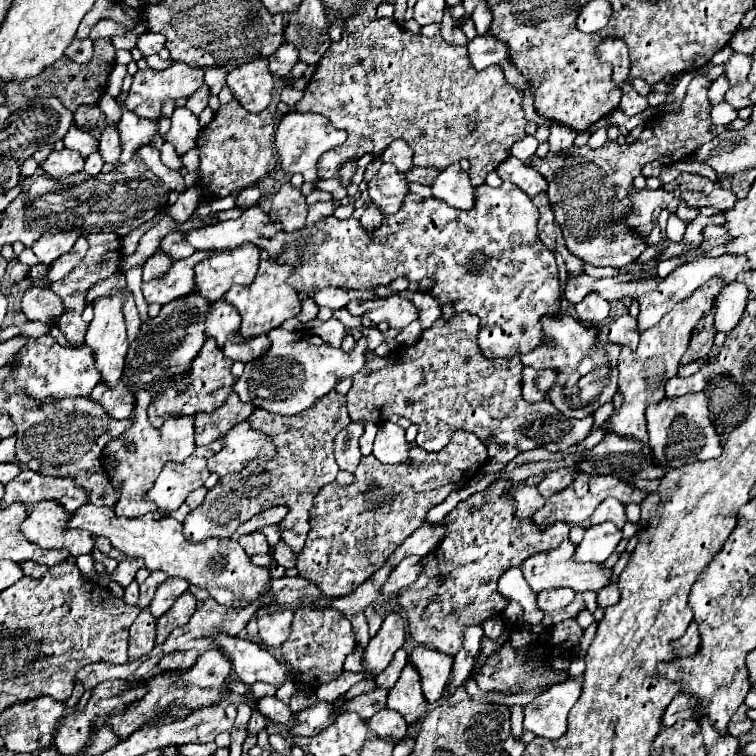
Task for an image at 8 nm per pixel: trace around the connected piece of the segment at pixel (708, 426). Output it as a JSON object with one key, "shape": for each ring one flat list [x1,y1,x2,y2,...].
{"shape":[[688,393,680,399,664,399,658,405,650,405,646,411,646,419,652,445,652,459,656,459,656,463,660,465,674,469,680,465,706,461,722,455,722,441,712,425,708,399,704,393]]}

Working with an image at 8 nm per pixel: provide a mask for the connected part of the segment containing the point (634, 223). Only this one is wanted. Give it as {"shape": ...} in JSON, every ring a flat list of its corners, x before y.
{"shape":[[650,189,634,191,630,195,630,199,632,199,632,211,628,213,626,223,630,227,634,227,640,237,648,239,650,231,654,229,654,227,650,227,652,225,652,213,656,209,662,209,662,189,658,189,658,191,650,191]]}

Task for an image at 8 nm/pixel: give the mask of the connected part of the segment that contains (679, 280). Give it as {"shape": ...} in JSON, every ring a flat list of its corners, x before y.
{"shape":[[722,255,722,257,696,257,694,261,676,267,666,279,660,277,650,277,650,279,642,279,642,281,628,281,628,283,618,283,616,277,608,277,608,279,594,279,588,275,568,275,568,281,564,285,564,297,576,305,580,303,580,299,584,299,584,295,588,295,590,291,596,291,598,295,602,295,608,301,616,301,616,299,624,299,624,297,632,297,640,301,640,313,638,313,638,333,654,327,660,317,664,313,668,313,678,301,684,301,688,295,692,295,696,291,696,287,702,287,706,281,710,281,712,277,722,279,724,285,736,281,736,275,742,271,748,271,748,259,744,259,744,255]]}

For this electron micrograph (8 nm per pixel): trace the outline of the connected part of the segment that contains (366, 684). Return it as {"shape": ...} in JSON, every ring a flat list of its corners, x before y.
{"shape":[[364,679,353,685,345,694,340,695,340,697,349,700,362,693,369,693,376,689,376,687,377,685,374,680]]}

